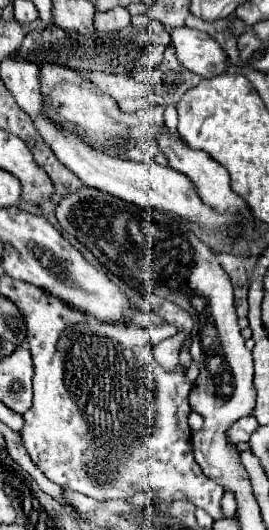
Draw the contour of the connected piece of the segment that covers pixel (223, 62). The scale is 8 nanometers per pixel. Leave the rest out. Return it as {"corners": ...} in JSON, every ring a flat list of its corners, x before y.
{"corners":[[174,28,170,32,176,56,184,68,202,78,226,72,228,56,222,46,206,32,192,28]]}

